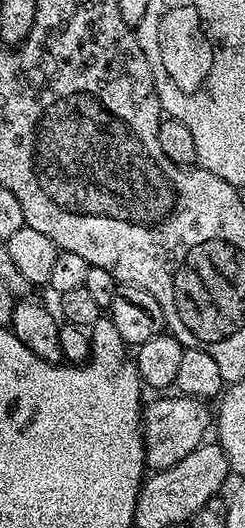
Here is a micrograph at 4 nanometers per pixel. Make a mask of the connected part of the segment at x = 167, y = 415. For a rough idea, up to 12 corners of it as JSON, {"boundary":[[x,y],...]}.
{"boundary":[[173,393],[143,407],[145,465],[171,469],[206,442],[206,400]]}

